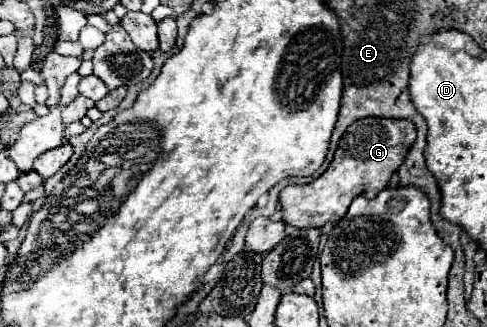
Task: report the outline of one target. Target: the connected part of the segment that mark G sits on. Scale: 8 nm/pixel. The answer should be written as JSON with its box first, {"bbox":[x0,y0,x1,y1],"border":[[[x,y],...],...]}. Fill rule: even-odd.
{"bbox":[279,118,415,228],"border":[[[363,118],[353,122],[339,140],[333,162],[317,180],[305,186],[285,186],[281,190],[279,204],[283,222],[293,228],[323,228],[327,222],[339,222],[361,192],[365,192],[367,198],[375,198],[375,194],[387,186],[389,178],[405,160],[415,136],[415,126],[405,120]]]}

